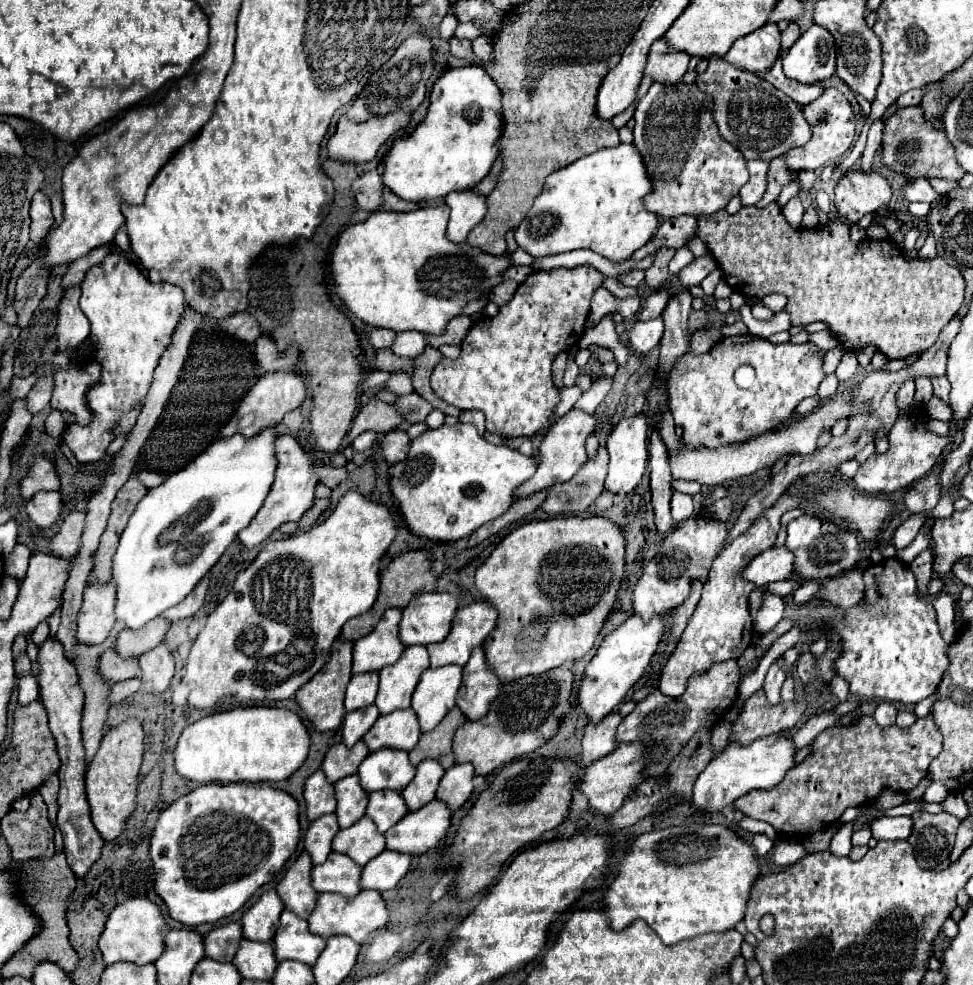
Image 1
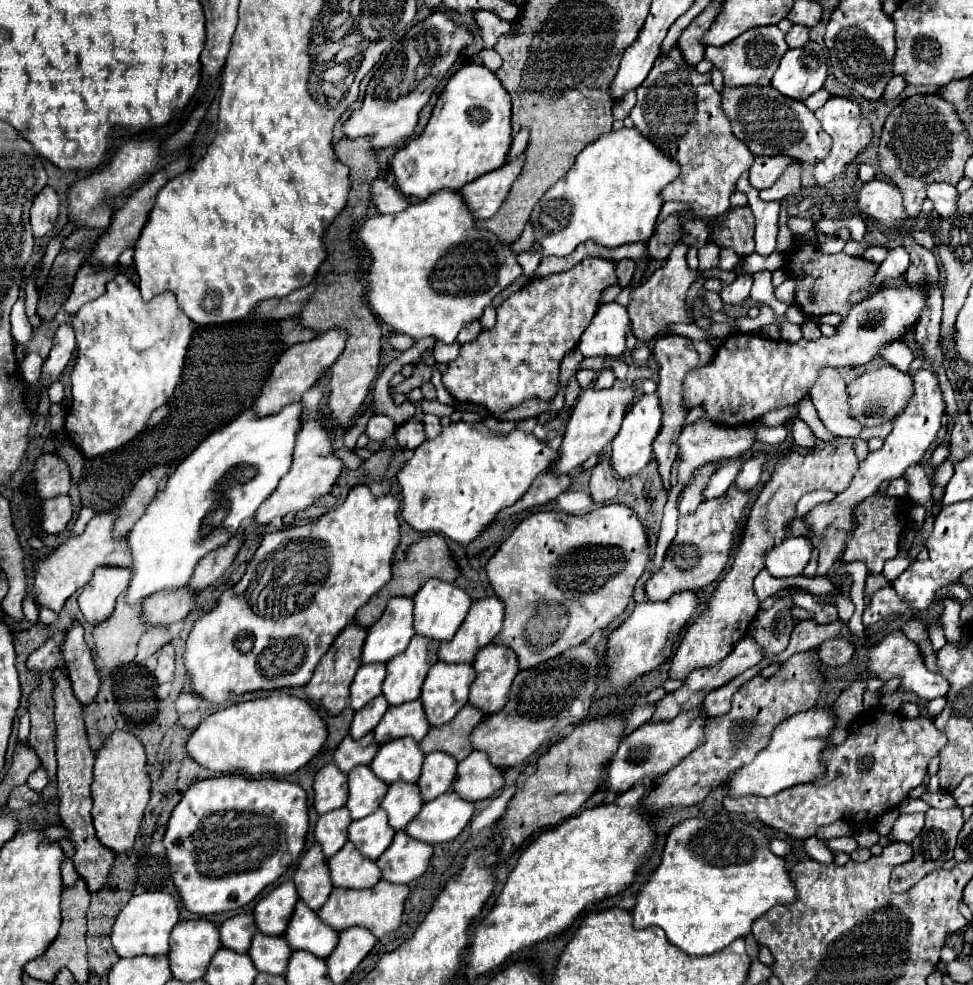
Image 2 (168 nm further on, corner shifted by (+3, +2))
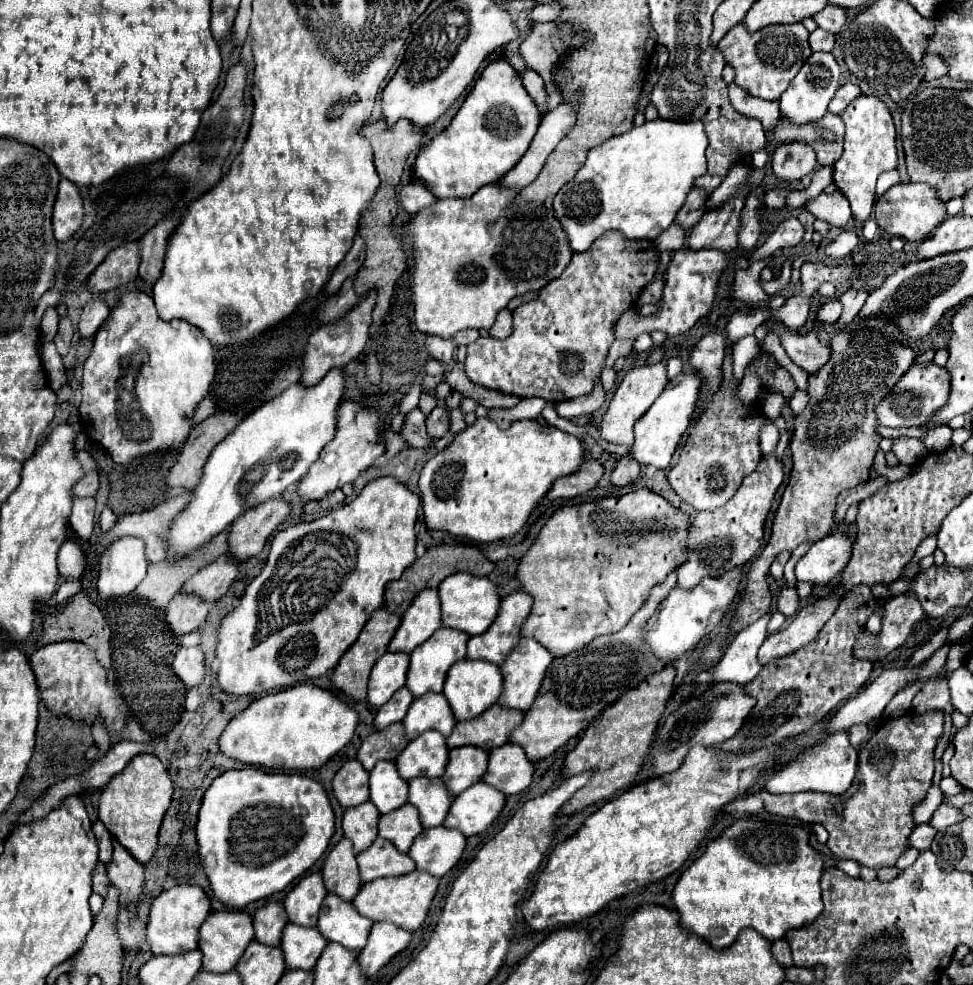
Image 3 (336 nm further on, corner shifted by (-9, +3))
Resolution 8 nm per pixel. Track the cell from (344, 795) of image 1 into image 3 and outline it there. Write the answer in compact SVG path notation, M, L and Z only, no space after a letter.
M381 761L371 771L371 801L381 813L391 813L407 803L409 783L397 773L393 761Z

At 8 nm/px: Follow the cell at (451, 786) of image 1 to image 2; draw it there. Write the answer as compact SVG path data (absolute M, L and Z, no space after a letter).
M471 752L465 760L457 764L457 774L453 778L451 790L457 792L467 802L477 802L491 796L503 786L503 774L499 768L491 766L483 752Z

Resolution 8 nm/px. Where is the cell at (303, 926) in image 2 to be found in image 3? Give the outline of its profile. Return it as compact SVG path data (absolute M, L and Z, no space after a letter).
M327 895L317 927L325 939L341 943L347 949L361 951L367 945L373 921L359 915L351 901L343 901L337 895Z

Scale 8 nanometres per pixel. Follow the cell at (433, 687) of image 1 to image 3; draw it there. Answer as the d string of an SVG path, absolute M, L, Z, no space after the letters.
M467 659L453 665L453 669L449 669L449 677L443 689L443 695L447 697L457 721L467 721L481 715L493 703L497 703L501 693L503 693L503 675L499 665L493 665L483 659Z

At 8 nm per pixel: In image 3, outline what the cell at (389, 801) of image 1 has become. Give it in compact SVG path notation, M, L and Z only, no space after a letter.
M415 777L409 781L409 803L419 809L425 829L443 825L453 803L441 777Z

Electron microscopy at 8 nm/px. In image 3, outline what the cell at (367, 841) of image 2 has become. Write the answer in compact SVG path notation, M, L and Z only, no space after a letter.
M407 803L401 809L395 809L393 813L381 815L379 819L379 837L389 839L397 849L409 851L413 845L413 839L423 831L421 819L417 809Z

